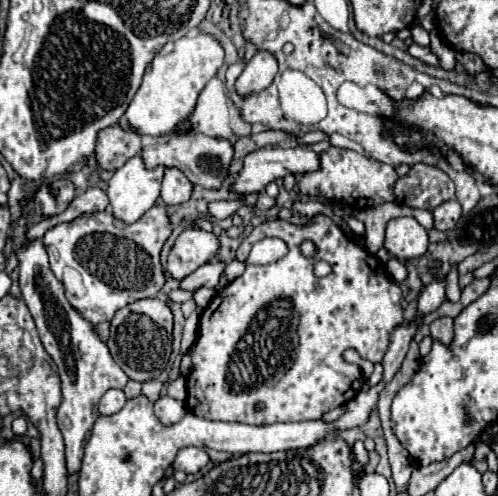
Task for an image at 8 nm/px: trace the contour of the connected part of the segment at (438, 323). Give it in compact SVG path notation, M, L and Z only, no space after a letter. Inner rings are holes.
M444 316L444 318L438 318L430 324L430 336L434 340L442 340L444 344L450 344L452 340L452 334L454 334L454 328L452 328L452 318L450 316Z

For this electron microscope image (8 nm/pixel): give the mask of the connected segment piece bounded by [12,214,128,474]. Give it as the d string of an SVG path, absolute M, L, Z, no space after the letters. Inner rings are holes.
M20 216L12 228L12 246L20 260L20 290L22 298L36 322L36 328L40 332L40 340L50 354L50 358L58 366L58 374L62 378L62 394L64 402L58 408L58 426L62 428L64 442L66 442L66 466L68 472L74 474L80 468L82 452L88 442L88 434L92 432L94 420L98 414L98 402L110 388L124 388L128 382L128 376L122 372L122 368L112 360L110 350L106 342L100 340L94 324L84 320L78 310L70 306L70 302L64 296L64 288L60 280L54 276L48 264L48 254L42 244L42 240L28 240L28 216Z

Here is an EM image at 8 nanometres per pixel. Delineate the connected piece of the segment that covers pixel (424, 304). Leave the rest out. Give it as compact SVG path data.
M434 280L432 284L424 286L420 300L418 300L418 318L426 312L436 310L446 298L446 282L444 280Z

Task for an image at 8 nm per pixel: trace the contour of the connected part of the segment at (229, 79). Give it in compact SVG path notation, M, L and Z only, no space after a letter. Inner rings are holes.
M241 60L238 63L235 63L229 67L229 69L226 72L226 86L231 91L234 89L236 80L238 79L238 76L242 73L242 70L245 67L245 60Z

